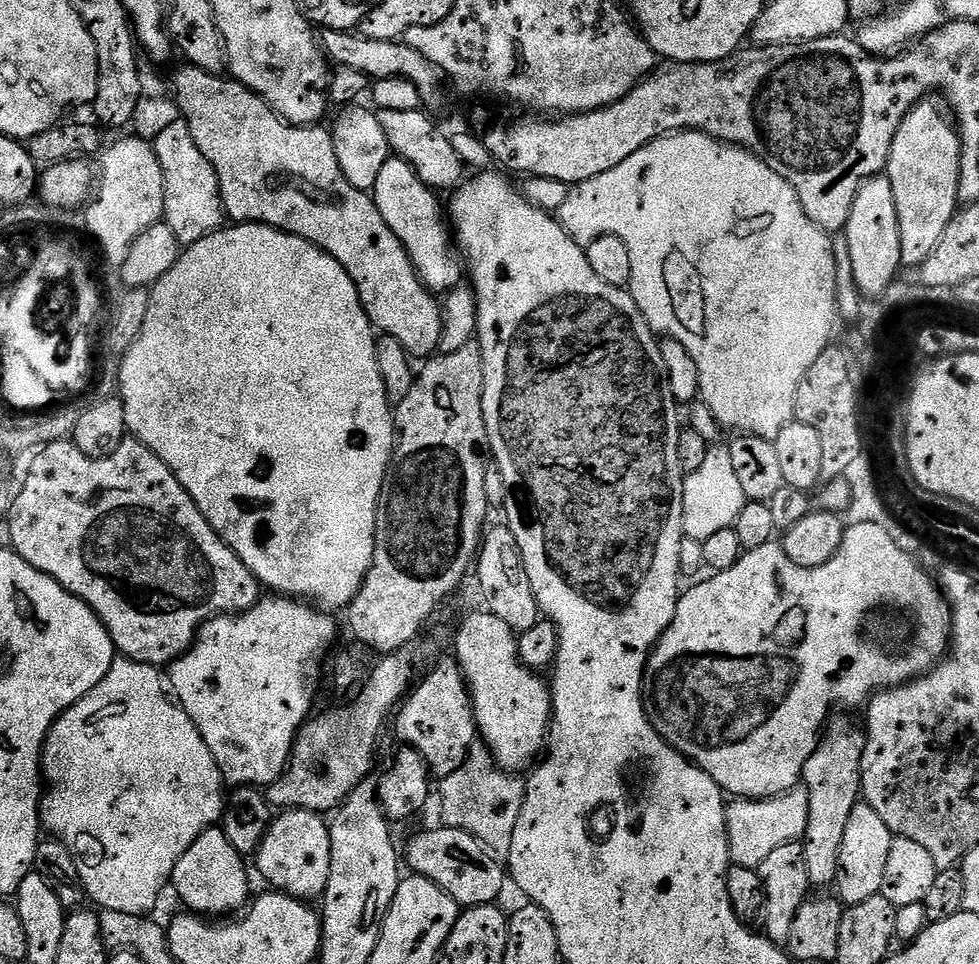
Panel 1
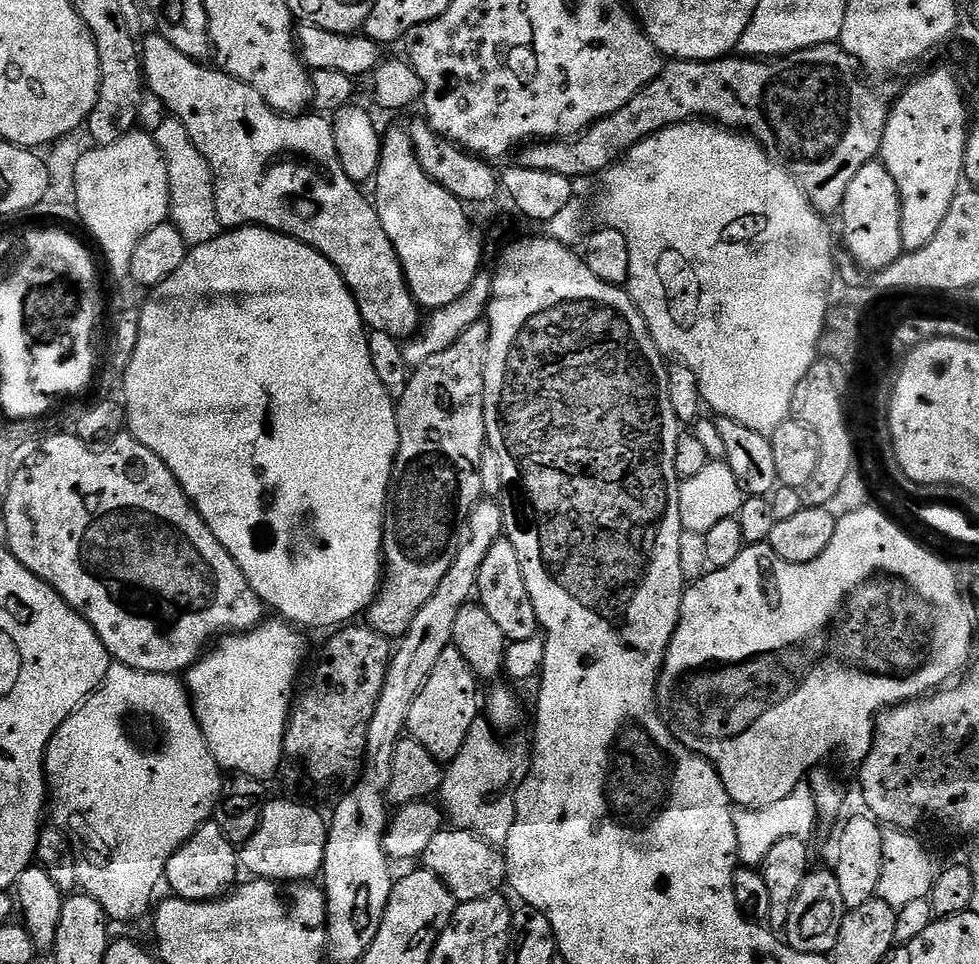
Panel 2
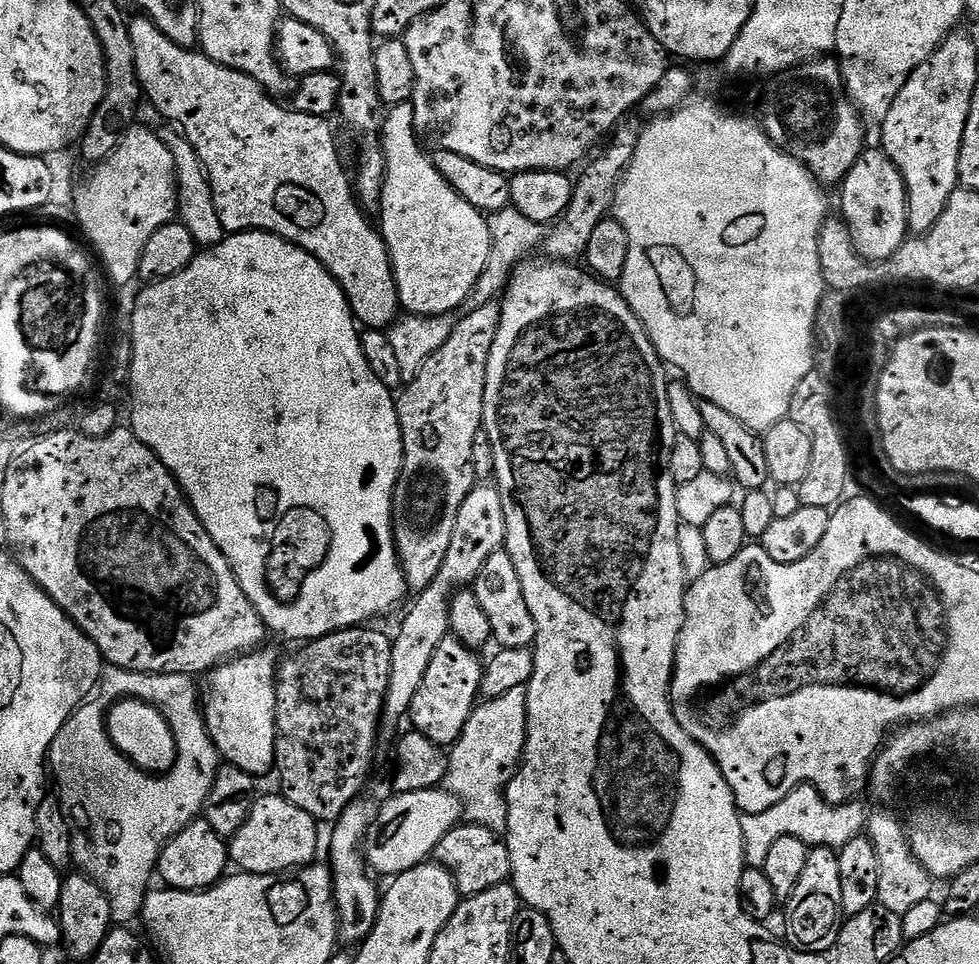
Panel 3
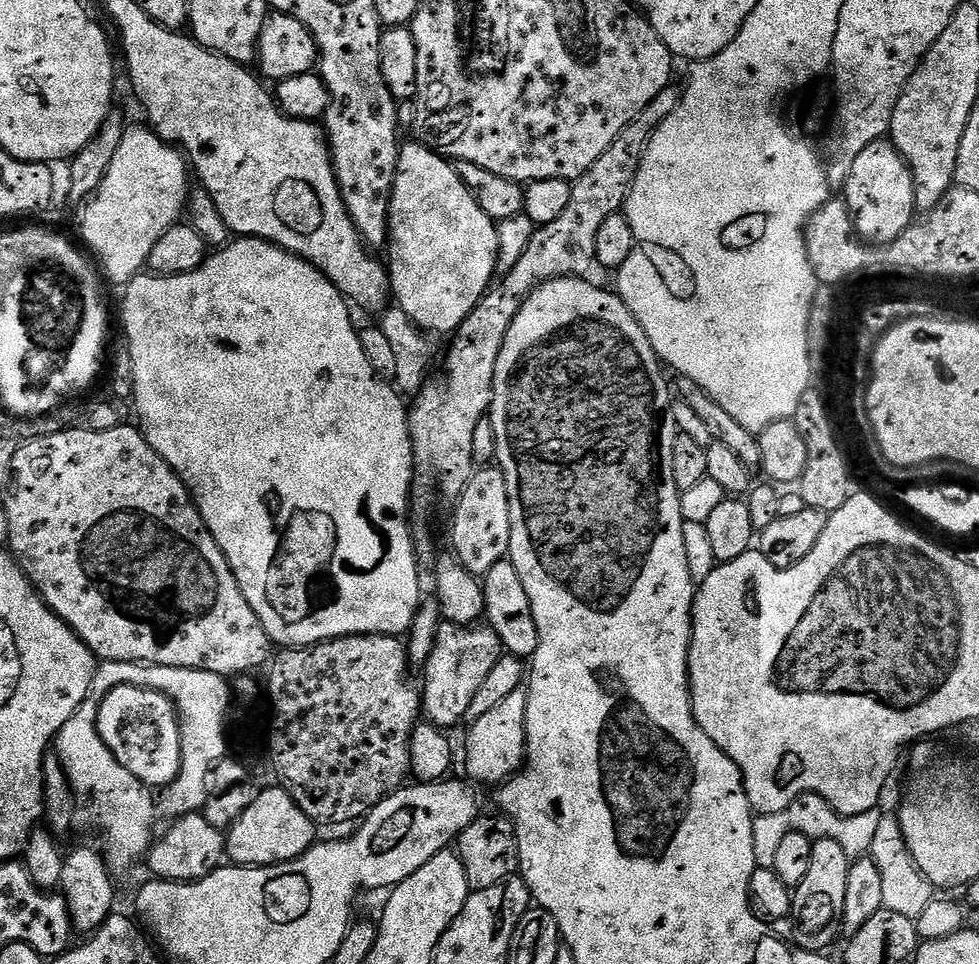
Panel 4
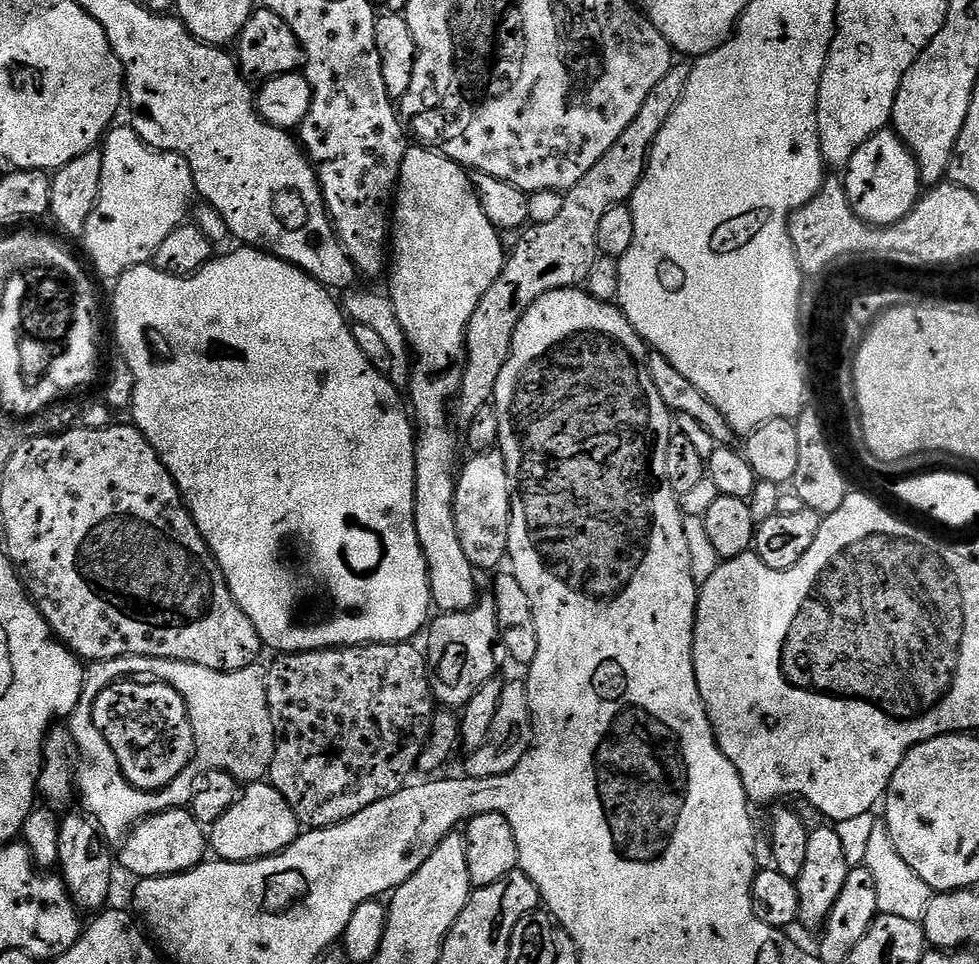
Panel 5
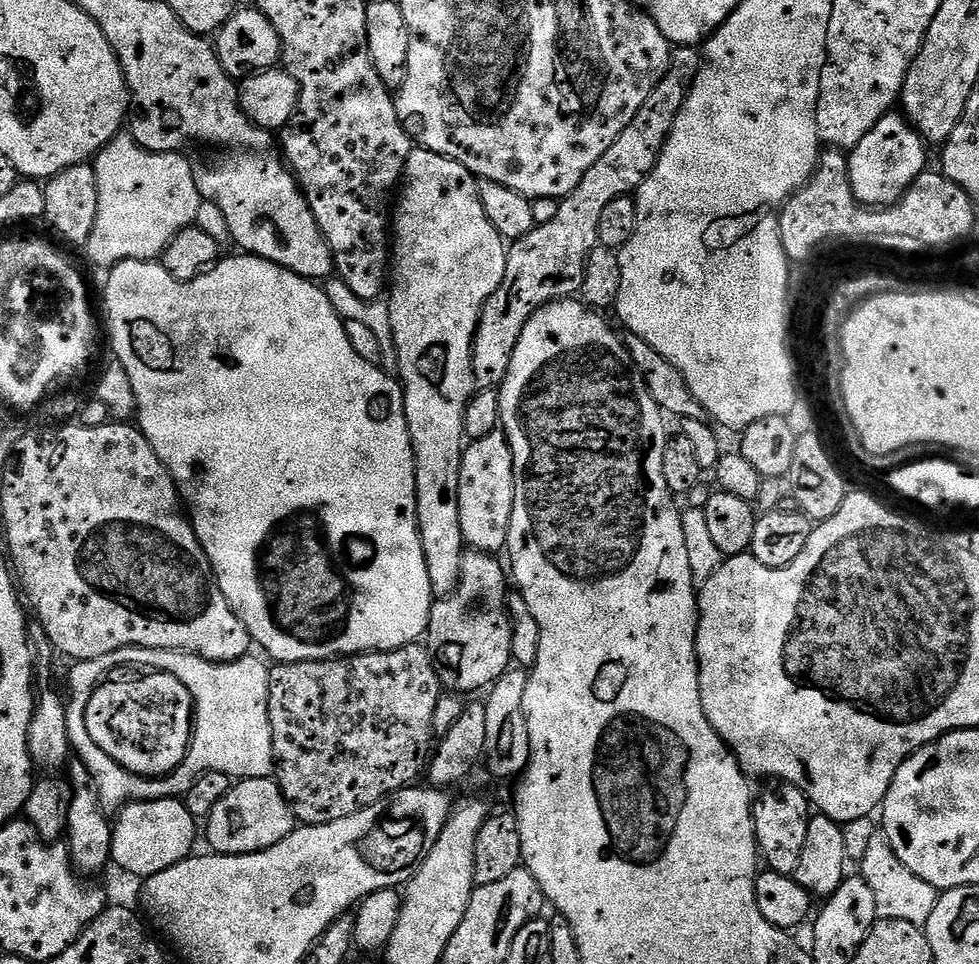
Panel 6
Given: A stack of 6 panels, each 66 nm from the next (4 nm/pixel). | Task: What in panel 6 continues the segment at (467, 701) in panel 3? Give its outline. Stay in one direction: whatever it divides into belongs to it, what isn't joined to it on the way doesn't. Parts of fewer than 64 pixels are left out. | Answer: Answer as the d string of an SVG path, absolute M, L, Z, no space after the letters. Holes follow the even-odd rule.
M469 551L462 562L458 586L448 596L439 597L432 605L428 619L426 644L436 662L436 673L440 676L441 685L449 693L465 694L476 692L479 688L491 689L498 678L513 667L512 658L512 617L508 615L508 597L510 595L510 576L499 564L495 555Z

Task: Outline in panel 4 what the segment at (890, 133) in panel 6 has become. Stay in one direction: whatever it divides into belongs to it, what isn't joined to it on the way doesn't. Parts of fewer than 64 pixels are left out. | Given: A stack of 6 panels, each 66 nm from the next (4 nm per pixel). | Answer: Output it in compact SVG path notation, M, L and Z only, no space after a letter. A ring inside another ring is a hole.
M884 138L866 146L855 159L850 178L846 179L842 199L848 206L855 235L873 246L894 242L898 234L912 225L918 212L912 172L896 147Z

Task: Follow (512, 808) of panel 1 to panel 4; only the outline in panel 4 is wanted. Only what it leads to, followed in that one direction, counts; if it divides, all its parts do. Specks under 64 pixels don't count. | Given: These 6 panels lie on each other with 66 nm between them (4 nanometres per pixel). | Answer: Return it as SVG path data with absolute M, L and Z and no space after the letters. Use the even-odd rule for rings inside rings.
M523 687L514 694L502 698L494 710L482 714L482 718L471 721L468 741L464 744L464 768L473 776L477 785L493 784L513 777L520 771L526 759L526 706L528 694Z

